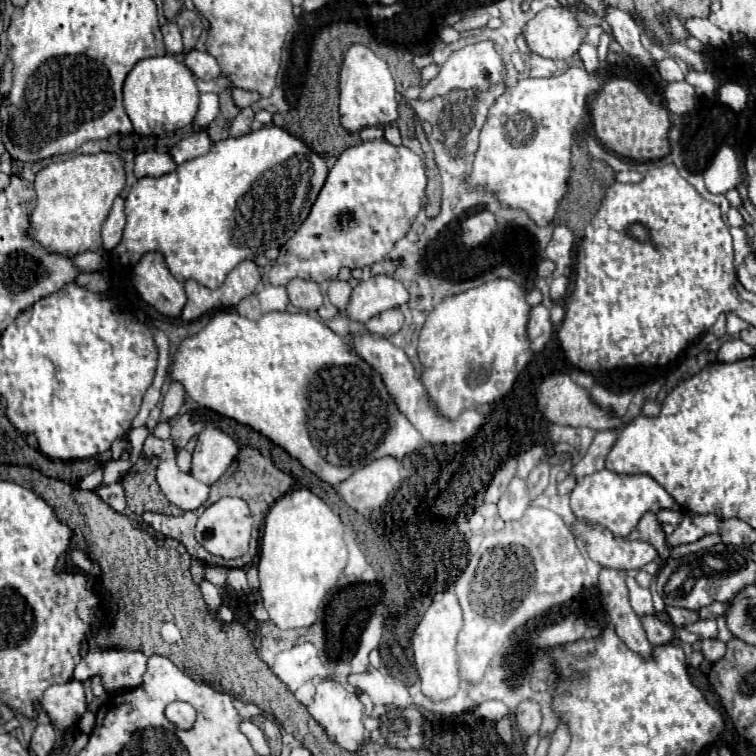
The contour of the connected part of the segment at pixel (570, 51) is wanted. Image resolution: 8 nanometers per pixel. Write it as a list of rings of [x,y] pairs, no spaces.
[[[548,7],[524,25],[522,37],[532,53],[570,61],[584,41],[584,29],[568,9]]]

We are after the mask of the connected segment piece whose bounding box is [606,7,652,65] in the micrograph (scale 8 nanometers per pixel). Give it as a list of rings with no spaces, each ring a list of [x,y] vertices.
[[[608,7],[606,21],[608,21],[608,25],[612,27],[614,39],[622,45],[624,51],[632,53],[640,63],[652,65],[650,53],[648,53],[648,51],[642,47],[642,43],[640,43],[640,33],[642,33],[642,29],[636,25],[636,21],[632,19],[630,13],[624,13],[624,11],[616,9],[616,7]]]

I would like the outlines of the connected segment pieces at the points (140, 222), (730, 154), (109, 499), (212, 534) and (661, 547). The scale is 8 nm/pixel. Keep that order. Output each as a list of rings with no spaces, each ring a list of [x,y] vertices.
[[[276,125],[262,127],[262,129],[258,129],[258,131],[252,131],[252,133],[242,135],[242,137],[238,137],[238,139],[236,139],[236,137],[222,139],[222,141],[214,143],[206,155],[196,157],[196,159],[192,159],[192,161],[188,161],[188,163],[178,165],[172,173],[166,173],[166,175],[162,175],[162,177],[144,177],[144,179],[138,179],[138,181],[132,185],[132,189],[130,189],[130,193],[128,193],[128,197],[126,197],[126,225],[124,225],[124,231],[122,231],[122,239],[120,239],[120,243],[110,251],[110,255],[112,255],[112,259],[114,259],[116,263],[124,263],[124,265],[132,265],[132,267],[134,267],[134,265],[142,259],[142,255],[158,251],[158,253],[164,255],[164,263],[166,263],[168,271],[170,271],[180,283],[184,283],[184,281],[188,281],[188,279],[194,279],[196,283],[200,283],[200,285],[204,285],[204,287],[208,287],[208,289],[218,289],[218,287],[224,283],[224,277],[226,277],[238,263],[242,263],[242,261],[246,261],[246,259],[254,259],[256,255],[260,255],[262,251],[266,251],[266,249],[270,249],[270,247],[282,247],[282,245],[298,231],[298,227],[302,225],[302,221],[308,217],[308,213],[310,213],[310,209],[312,209],[312,205],[314,205],[314,201],[316,201],[316,197],[318,197],[318,193],[320,193],[320,189],[322,189],[326,177],[328,177],[326,159],[320,157],[320,155],[316,155],[314,151],[310,151],[310,149],[304,145],[304,141],[300,141],[298,137],[292,137],[290,133],[286,133],[284,129],[280,129],[280,127],[276,127]]]
[[[724,145],[704,170],[703,179],[710,193],[726,193],[744,183],[746,169],[740,155],[730,145]]]
[[[120,481],[114,485],[100,485],[96,489],[96,493],[118,513],[122,513],[126,509],[126,499],[124,499],[124,489],[120,487]]]
[[[224,497],[202,513],[202,517],[198,519],[196,531],[200,531],[200,545],[204,545],[204,549],[210,551],[212,555],[220,555],[226,559],[242,557],[246,555],[248,543],[250,543],[250,531],[252,531],[250,509],[238,497]]]
[[[646,513],[640,523],[636,525],[636,529],[628,535],[628,539],[638,539],[645,541],[660,551],[660,557],[666,559],[670,555],[670,547],[666,543],[666,535],[662,531],[662,523],[656,519],[656,513]]]

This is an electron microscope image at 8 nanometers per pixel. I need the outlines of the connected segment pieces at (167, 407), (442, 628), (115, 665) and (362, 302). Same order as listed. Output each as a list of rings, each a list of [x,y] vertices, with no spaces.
[[[172,381],[168,393],[164,395],[164,401],[162,401],[162,417],[160,419],[168,421],[170,417],[174,417],[182,403],[184,403],[184,387],[182,387],[182,383]]]
[[[452,591],[436,593],[432,599],[432,605],[424,613],[422,621],[418,623],[414,637],[412,637],[412,649],[414,649],[414,665],[418,671],[418,677],[422,681],[422,693],[430,701],[442,701],[452,697],[460,689],[460,679],[456,671],[456,631],[460,631],[462,615],[460,605],[456,603],[456,595]]]
[[[94,649],[74,669],[76,681],[86,681],[100,675],[106,691],[136,687],[142,683],[146,655],[140,651],[126,649]]]
[[[378,275],[370,281],[360,281],[350,295],[350,301],[346,305],[346,315],[352,321],[366,323],[370,317],[400,307],[408,301],[408,291],[404,285],[392,277]]]

